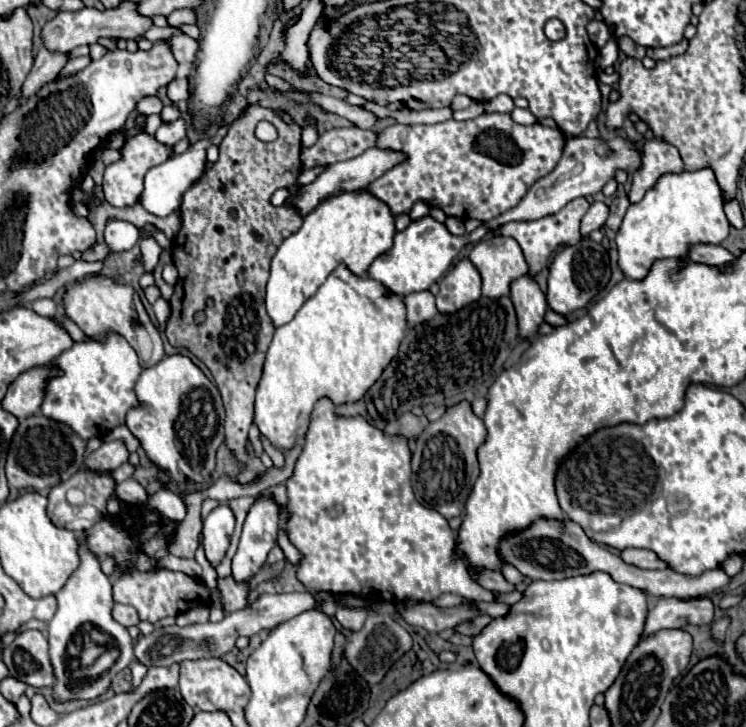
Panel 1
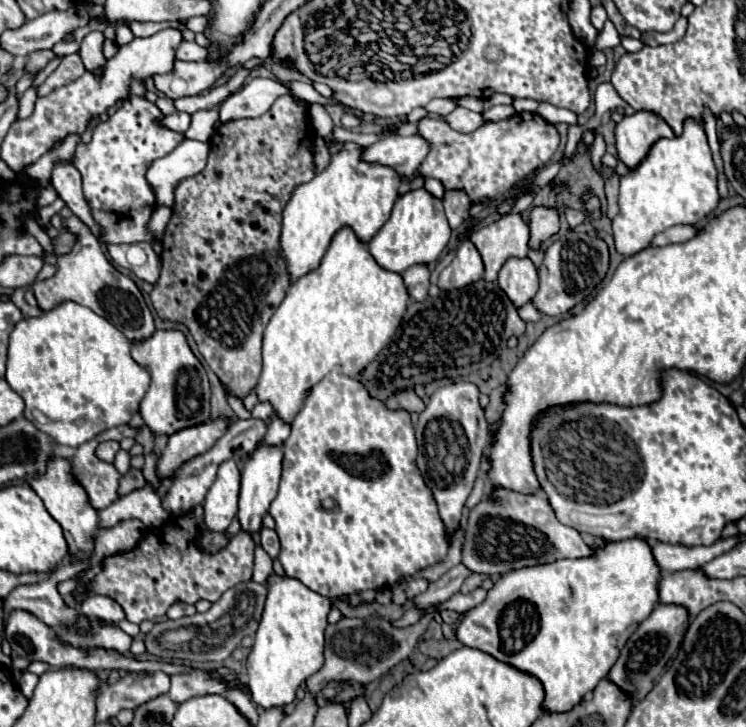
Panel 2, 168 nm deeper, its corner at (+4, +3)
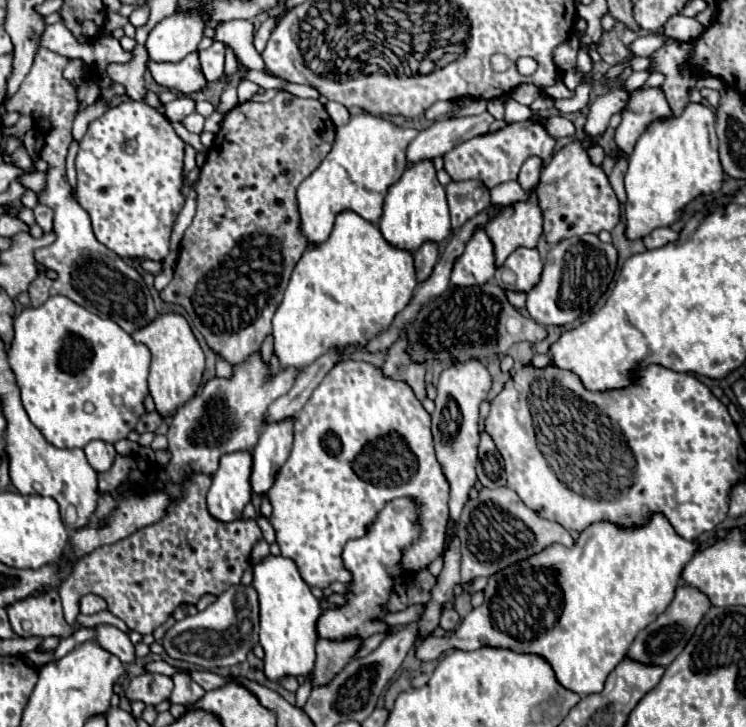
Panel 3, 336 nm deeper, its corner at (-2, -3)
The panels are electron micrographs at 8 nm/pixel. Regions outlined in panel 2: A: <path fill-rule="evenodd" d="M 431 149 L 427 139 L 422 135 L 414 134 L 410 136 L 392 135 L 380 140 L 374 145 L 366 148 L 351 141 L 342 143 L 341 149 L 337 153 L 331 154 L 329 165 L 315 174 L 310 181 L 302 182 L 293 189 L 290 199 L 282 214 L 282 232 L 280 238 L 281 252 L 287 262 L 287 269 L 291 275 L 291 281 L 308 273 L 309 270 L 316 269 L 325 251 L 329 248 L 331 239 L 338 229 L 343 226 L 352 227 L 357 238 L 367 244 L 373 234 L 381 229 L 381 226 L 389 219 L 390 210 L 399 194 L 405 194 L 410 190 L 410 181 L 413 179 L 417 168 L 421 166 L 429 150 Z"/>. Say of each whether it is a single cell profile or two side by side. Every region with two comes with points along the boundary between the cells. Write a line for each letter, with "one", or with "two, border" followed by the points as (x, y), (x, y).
A: two, border (364, 148), (361, 155), (365, 160), (387, 164), (397, 173), (400, 179), (400, 193)

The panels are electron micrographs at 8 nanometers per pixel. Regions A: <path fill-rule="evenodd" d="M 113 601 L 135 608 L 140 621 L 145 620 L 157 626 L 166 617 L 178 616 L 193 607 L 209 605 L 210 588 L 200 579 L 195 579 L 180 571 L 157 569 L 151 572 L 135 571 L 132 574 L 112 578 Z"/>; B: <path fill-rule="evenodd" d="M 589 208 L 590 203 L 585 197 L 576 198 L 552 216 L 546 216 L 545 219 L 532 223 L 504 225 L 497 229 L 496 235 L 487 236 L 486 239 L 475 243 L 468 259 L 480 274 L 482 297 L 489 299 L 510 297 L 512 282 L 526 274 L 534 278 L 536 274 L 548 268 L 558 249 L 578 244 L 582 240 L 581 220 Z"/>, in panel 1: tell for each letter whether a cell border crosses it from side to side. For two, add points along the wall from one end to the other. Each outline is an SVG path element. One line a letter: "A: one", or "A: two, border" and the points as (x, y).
A: one
B: two, border (495, 235), (510, 236), (516, 241), (526, 262), (527, 273)

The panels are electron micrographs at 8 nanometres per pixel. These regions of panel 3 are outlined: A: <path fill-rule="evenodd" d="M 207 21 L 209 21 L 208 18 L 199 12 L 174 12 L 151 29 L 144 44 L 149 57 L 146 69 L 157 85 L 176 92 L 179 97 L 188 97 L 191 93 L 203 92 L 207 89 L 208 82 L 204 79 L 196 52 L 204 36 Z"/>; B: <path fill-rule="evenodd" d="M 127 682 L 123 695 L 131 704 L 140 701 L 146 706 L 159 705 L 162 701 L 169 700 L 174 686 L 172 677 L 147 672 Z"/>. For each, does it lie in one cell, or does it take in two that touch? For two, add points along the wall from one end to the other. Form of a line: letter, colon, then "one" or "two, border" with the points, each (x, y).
A: two, border (195, 52), (190, 52), (177, 62), (149, 60)
B: one

